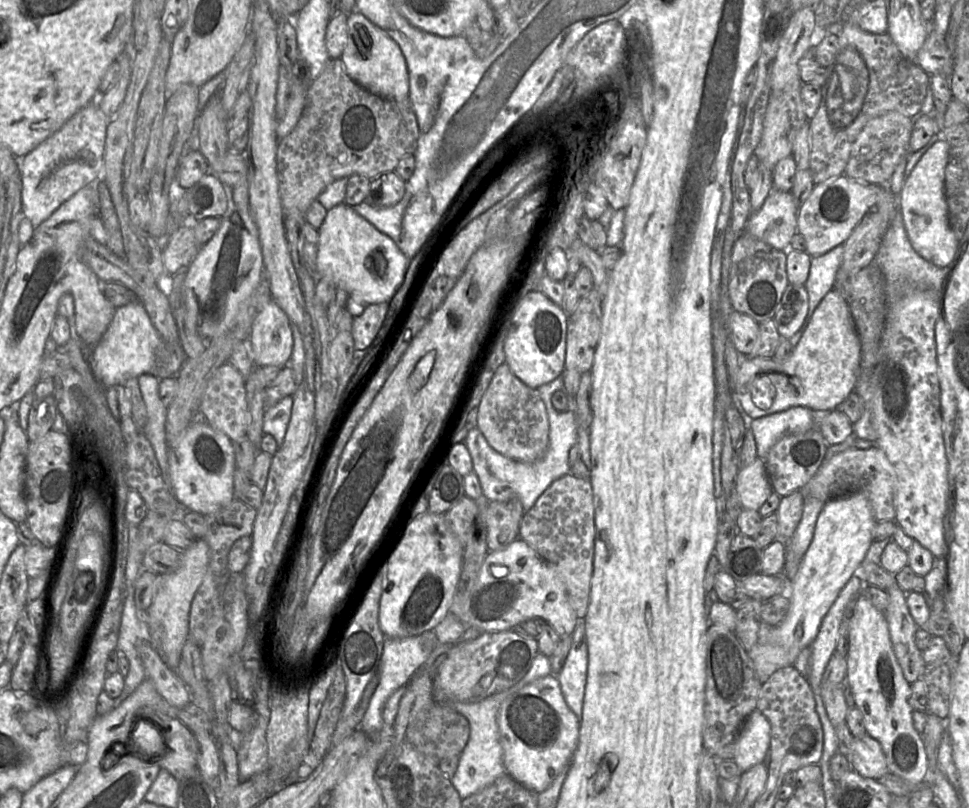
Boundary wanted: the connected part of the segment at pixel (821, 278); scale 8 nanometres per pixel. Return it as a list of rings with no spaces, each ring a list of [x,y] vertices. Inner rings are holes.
[[[842,244],[825,254],[812,256],[809,276],[805,283],[809,309],[804,321],[810,321],[821,300],[834,289],[836,274],[840,268],[843,254],[844,246]]]

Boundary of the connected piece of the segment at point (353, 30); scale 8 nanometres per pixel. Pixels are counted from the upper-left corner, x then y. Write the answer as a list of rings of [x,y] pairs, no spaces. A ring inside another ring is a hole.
[[[356,10],[348,13],[347,26],[347,43],[340,57],[346,73],[356,83],[385,99],[402,101],[409,98],[407,64],[398,44]]]

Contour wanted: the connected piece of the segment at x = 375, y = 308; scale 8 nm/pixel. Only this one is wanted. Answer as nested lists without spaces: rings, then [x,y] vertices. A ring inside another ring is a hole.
[[[389,302],[369,304],[364,312],[353,319],[352,335],[355,350],[367,350],[386,318]]]

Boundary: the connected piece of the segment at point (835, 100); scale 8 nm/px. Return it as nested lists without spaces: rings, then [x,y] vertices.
[[[842,22],[837,28],[838,49],[835,60],[829,66],[829,77],[822,87],[822,99],[816,114],[809,119],[810,161],[809,170],[814,184],[831,180],[844,174],[852,146],[866,124],[874,118],[889,112],[899,112],[912,117],[922,106],[930,75],[915,60],[906,58],[888,33],[875,34],[862,30],[851,22]]]

